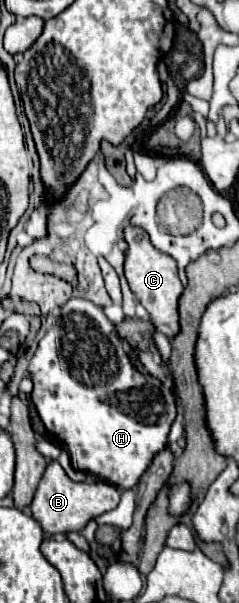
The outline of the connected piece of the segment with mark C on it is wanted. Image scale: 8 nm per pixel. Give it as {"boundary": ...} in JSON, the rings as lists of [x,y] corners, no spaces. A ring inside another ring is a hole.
{"boundary":[[[125,228],[125,242],[129,246],[125,254],[125,276],[131,290],[149,312],[153,326],[167,338],[175,338],[175,334],[179,334],[179,298],[183,294],[183,284],[179,280],[175,260],[155,250],[147,238],[147,232],[141,228]]]}

